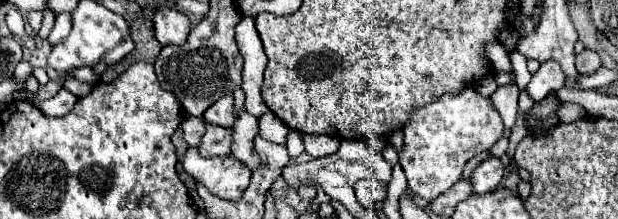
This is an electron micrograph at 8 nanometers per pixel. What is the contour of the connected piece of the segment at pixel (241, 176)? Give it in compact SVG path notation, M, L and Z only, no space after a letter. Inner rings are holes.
M197 148L187 150L183 168L211 194L223 200L239 200L251 182L251 172L235 156L205 160L199 156Z

